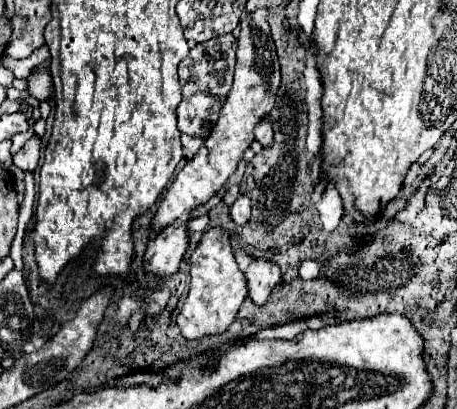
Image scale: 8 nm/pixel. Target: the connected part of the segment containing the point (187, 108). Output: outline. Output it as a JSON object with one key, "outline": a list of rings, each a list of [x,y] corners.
{"outline":[[[233,33],[205,41],[191,49],[189,57],[179,65],[179,81],[183,89],[183,101],[177,107],[179,117],[179,131],[191,137],[207,137],[219,119],[219,111],[225,105],[227,93],[233,83],[233,69],[235,69],[235,37]]]}

